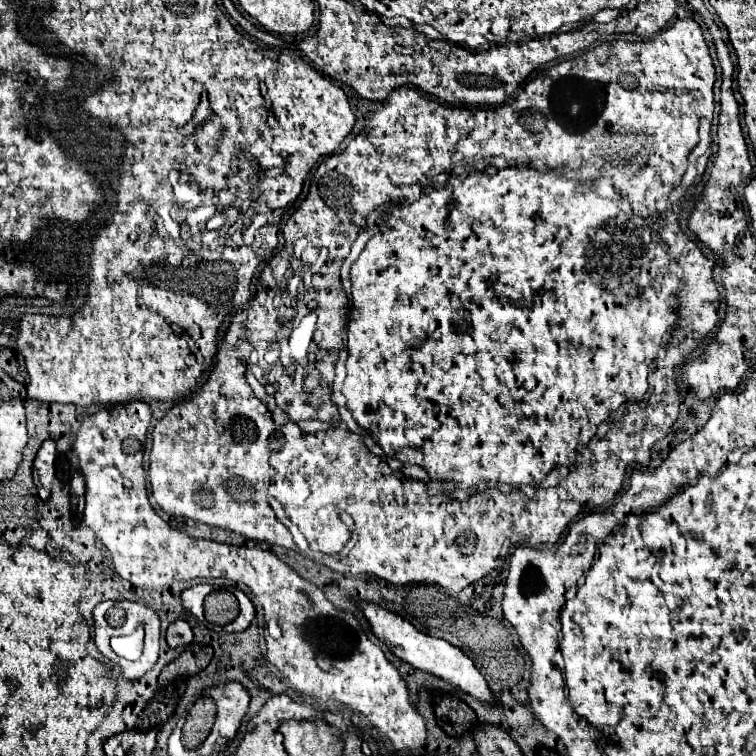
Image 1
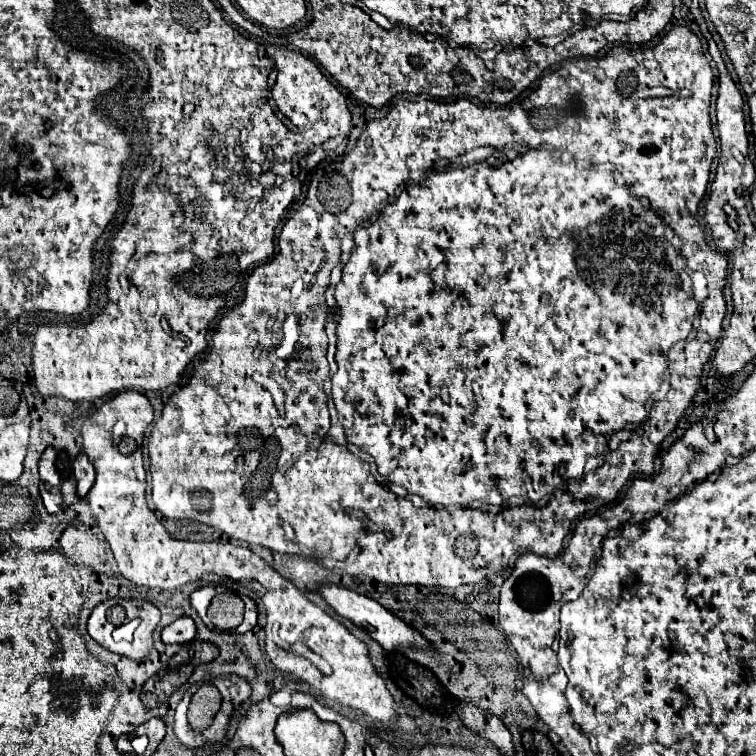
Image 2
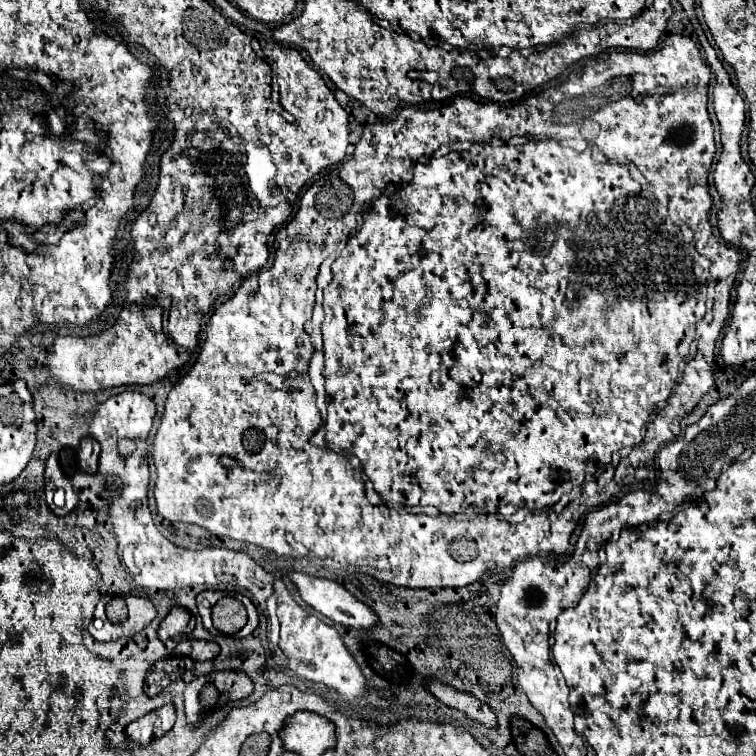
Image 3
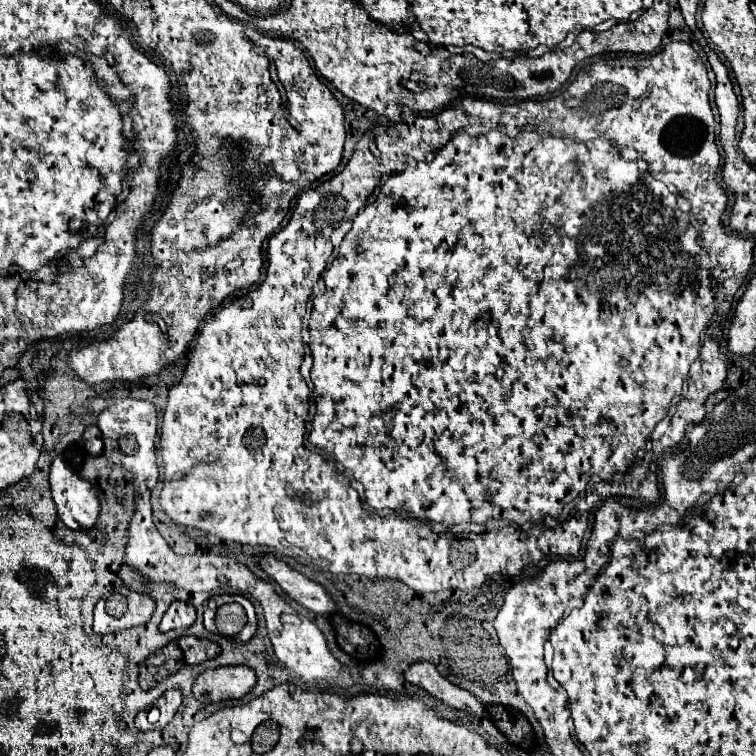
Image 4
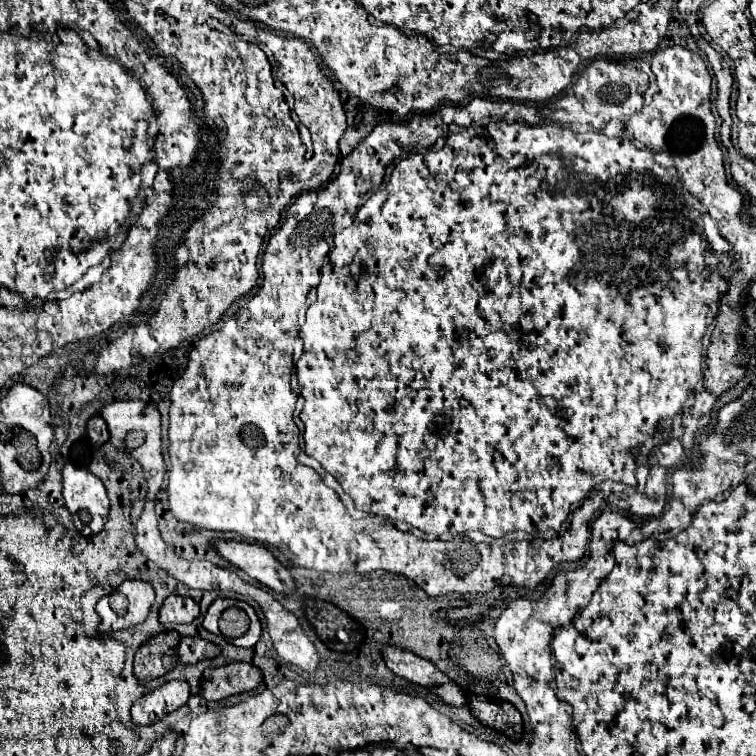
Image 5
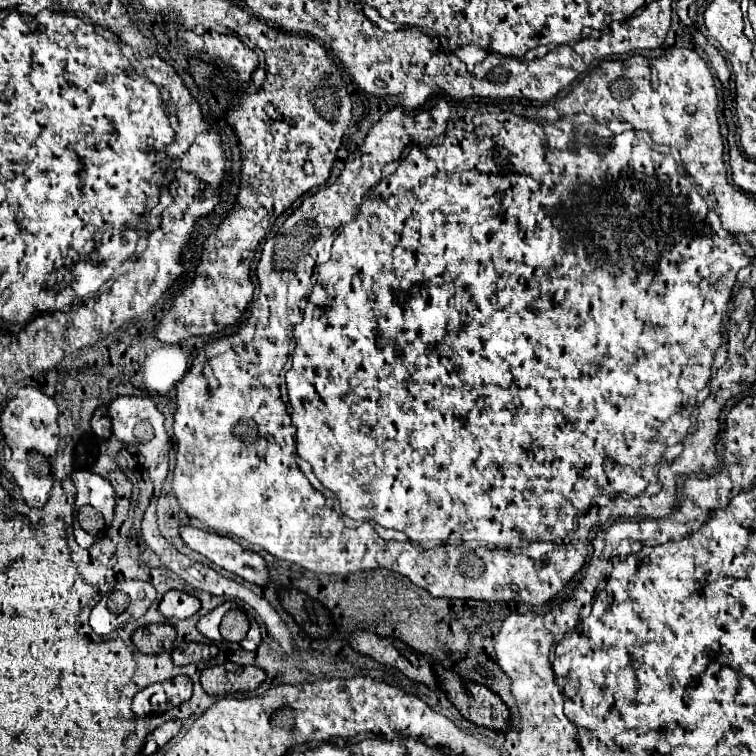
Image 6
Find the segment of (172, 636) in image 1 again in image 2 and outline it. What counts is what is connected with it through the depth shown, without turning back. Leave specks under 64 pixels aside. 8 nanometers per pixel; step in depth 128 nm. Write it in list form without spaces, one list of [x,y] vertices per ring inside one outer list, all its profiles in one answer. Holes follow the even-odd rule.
[[[188,616],[178,618],[170,626],[162,630],[162,642],[164,644],[188,644],[196,638],[196,626],[194,620]]]

